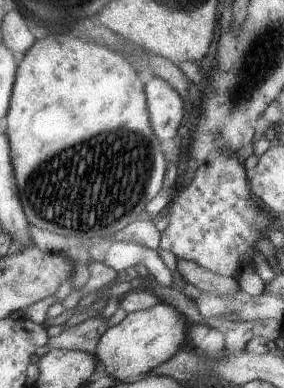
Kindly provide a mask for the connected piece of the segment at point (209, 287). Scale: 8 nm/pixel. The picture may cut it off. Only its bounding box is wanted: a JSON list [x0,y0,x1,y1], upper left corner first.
[176,259,238,296]

